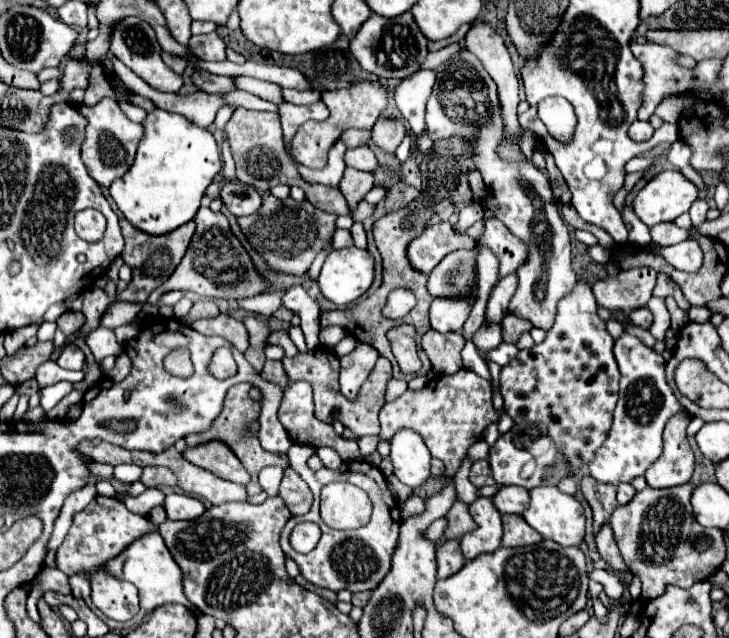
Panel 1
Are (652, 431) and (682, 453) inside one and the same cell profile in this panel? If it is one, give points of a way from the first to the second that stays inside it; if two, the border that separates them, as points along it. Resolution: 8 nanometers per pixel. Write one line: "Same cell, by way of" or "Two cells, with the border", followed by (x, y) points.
Two cells, with the border (644, 475), (646, 470), (661, 456), (661, 451), (663, 451), (663, 431), (668, 420), (679, 413), (685, 413), (685, 411)

